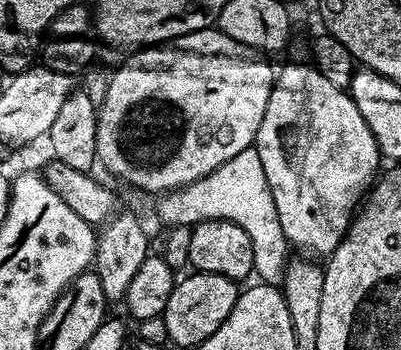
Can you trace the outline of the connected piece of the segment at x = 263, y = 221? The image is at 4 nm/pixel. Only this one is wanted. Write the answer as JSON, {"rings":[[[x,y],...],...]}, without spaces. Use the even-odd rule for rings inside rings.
{"rings":[[[254,147],[244,149],[234,159],[222,163],[210,175],[198,179],[180,189],[174,189],[159,198],[156,209],[165,221],[165,226],[201,225],[204,221],[222,219],[233,221],[250,235],[250,243],[254,247],[254,269],[265,286],[276,287],[284,280],[284,268],[288,266],[290,246],[282,231],[282,223],[278,223],[278,211],[274,207],[274,199],[270,195],[270,183],[266,183],[266,171],[262,171],[262,159],[258,159],[258,151]]]}

